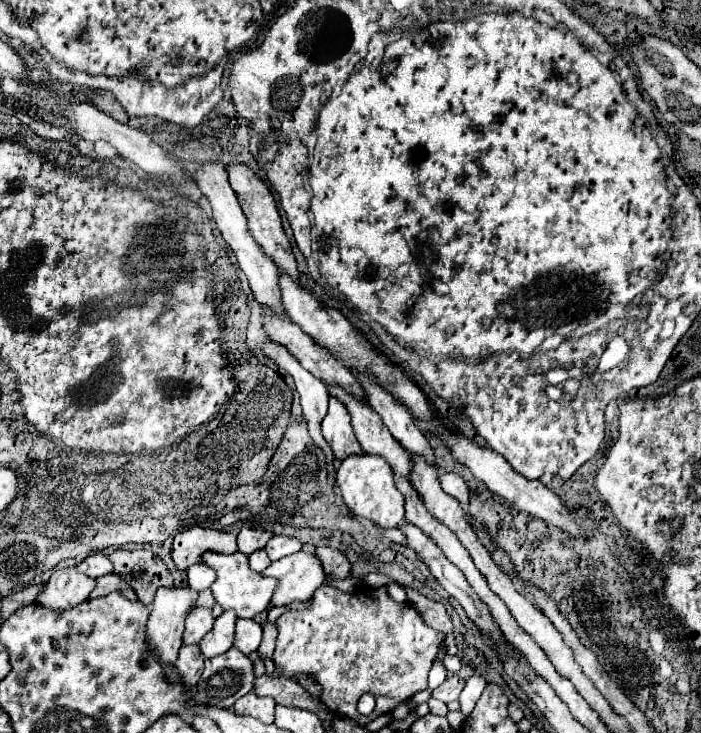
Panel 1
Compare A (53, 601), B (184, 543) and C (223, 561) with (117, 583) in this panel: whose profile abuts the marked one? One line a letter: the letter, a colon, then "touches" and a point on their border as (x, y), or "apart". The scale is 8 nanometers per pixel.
A: touches (92, 589)
B: apart
C: apart

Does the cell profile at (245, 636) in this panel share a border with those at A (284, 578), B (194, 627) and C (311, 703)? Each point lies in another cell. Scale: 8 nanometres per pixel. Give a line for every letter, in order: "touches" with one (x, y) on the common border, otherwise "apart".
A: apart
B: apart
C: apart

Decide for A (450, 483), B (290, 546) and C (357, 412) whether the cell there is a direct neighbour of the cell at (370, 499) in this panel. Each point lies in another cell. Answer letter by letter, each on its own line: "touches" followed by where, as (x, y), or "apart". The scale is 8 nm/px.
A: apart
B: apart
C: touches (383, 457)

